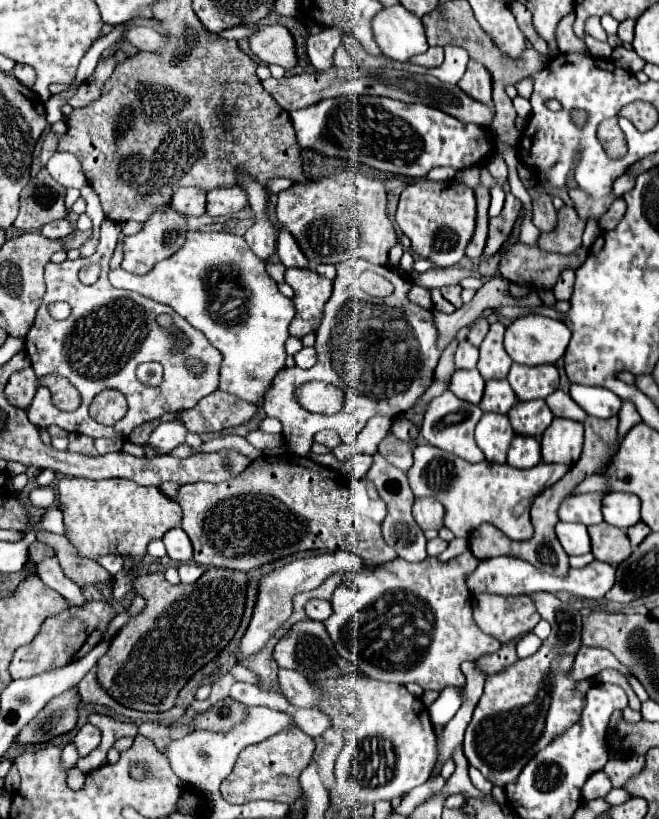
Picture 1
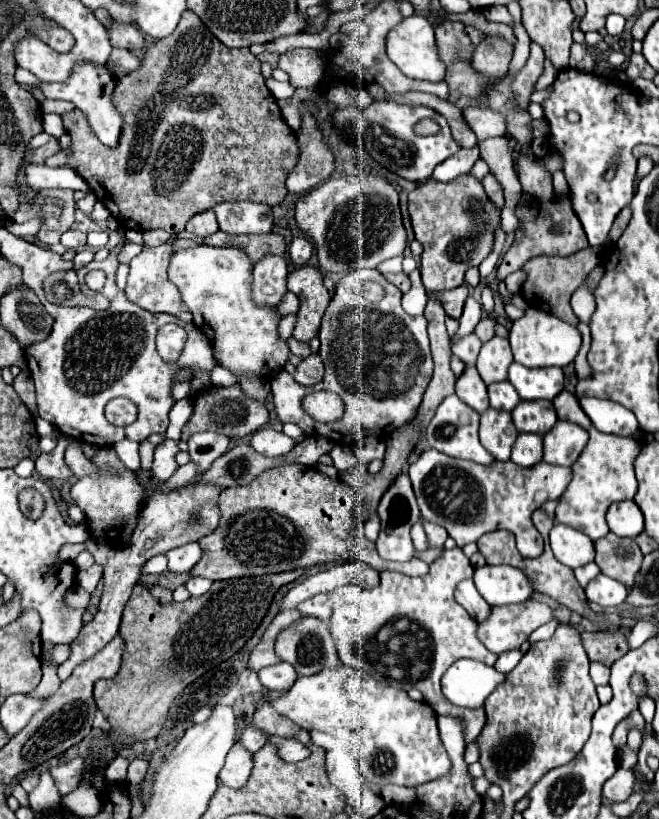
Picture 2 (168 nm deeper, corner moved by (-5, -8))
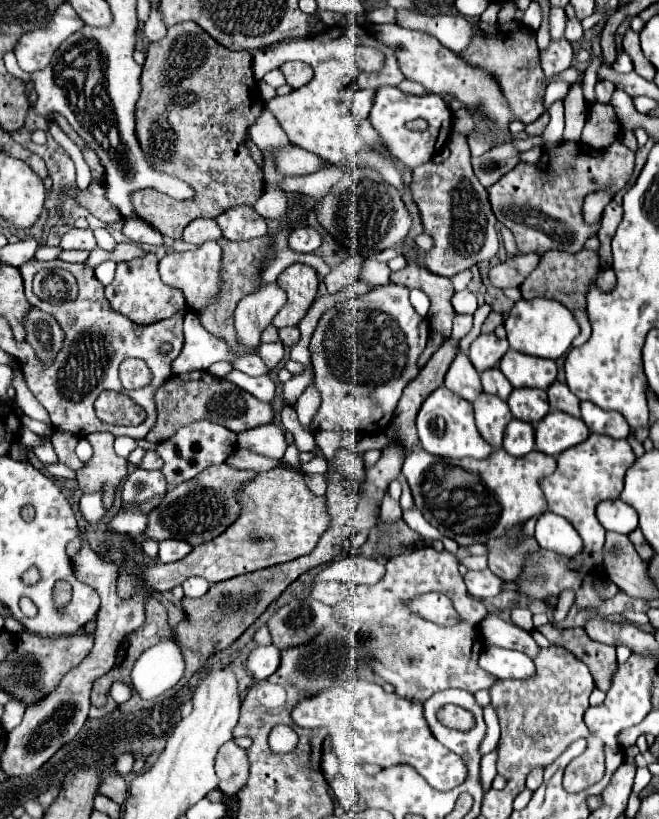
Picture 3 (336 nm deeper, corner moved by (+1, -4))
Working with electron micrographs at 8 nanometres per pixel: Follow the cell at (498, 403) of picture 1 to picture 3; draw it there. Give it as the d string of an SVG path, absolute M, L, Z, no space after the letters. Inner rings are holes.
M500 368L484 370L480 376L482 376L484 392L494 394L494 396L500 396L502 400L506 400L506 398L508 398L508 394L512 392L512 384L506 380L506 376L500 372Z

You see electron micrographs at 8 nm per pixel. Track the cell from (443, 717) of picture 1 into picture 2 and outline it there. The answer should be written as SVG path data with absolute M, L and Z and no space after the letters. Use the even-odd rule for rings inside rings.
M456 660L442 678L442 694L450 704L476 710L484 706L486 698L504 680L492 666L484 666L476 660Z

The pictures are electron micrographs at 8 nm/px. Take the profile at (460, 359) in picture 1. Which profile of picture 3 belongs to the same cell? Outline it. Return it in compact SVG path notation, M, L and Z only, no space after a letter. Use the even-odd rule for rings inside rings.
M456 314L452 338L460 340L466 332L470 332L470 328L472 328L472 314Z

